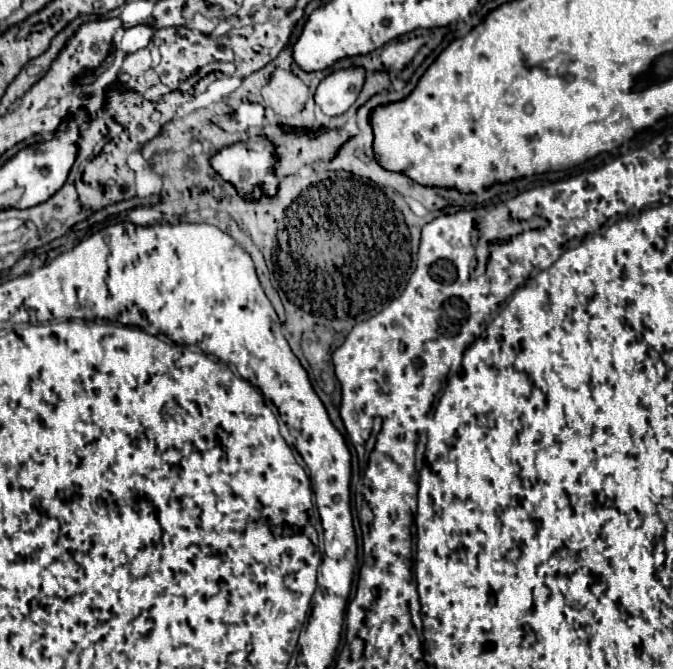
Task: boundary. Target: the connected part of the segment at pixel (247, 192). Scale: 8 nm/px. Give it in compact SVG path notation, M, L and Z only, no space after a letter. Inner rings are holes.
M255 136L255 138L247 140L247 142L239 142L239 144L233 144L231 148L223 148L219 154L213 156L211 164L245 198L259 198L261 196L261 190L265 194L275 194L275 186L265 182L265 178L273 170L273 146L269 144L267 138Z

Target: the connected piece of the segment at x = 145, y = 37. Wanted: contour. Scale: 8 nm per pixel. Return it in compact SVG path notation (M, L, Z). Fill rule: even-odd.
M139 24L139 26L131 26L123 32L123 38L119 42L119 46L125 52L135 52L139 48L145 48L149 44L149 40L153 38L155 28L149 24Z

